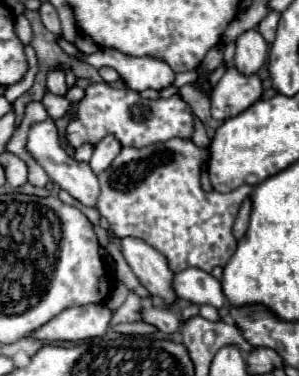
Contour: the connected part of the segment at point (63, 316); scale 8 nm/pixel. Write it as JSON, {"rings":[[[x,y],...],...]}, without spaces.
{"rings":[[[103,302],[65,308],[45,326],[41,326],[33,336],[39,340],[71,340],[71,342],[103,336],[109,328],[111,316],[113,310],[109,310]]]}

